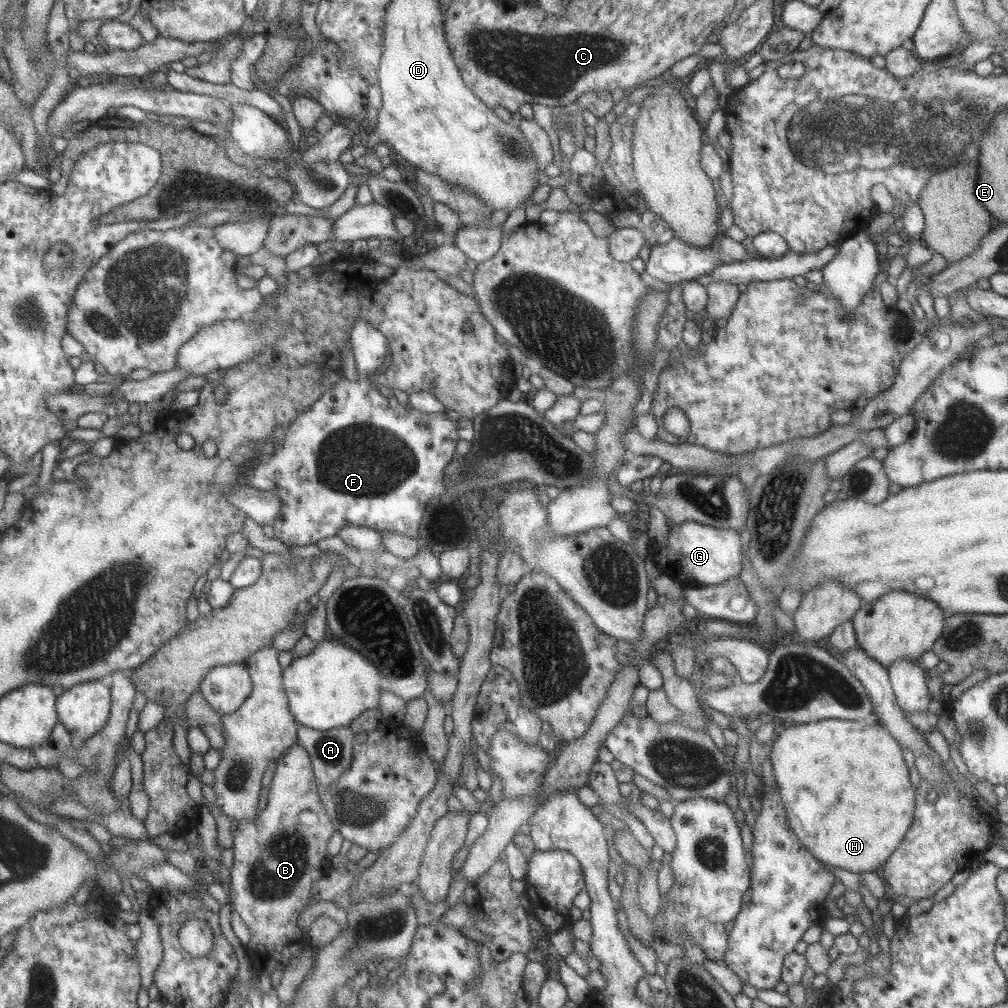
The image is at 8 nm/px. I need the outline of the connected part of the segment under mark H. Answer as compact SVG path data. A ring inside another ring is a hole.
M826 718L817 722L793 724L788 728L778 728L777 734L772 739L770 751L767 752L769 762L771 763L772 773L776 788L778 788L781 802L785 807L785 819L787 825L791 827L791 831L797 836L799 843L811 855L825 866L841 868L853 873L873 872L879 868L891 856L893 850L898 848L899 842L903 840L903 832L907 832L907 828L911 826L911 812L913 812L913 796L915 790L909 784L908 768L903 761L900 744L891 738L891 735L885 730L885 727L878 723L866 725L861 721L839 720L834 718Z

